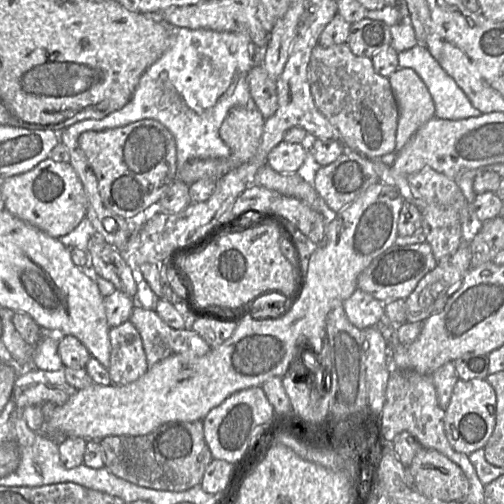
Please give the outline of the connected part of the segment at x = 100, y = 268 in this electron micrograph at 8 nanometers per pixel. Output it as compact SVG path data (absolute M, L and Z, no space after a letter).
M97 232L89 240L87 252L93 275L112 282L116 290L130 297L135 296L137 285L133 275L133 266L126 256L122 256Z

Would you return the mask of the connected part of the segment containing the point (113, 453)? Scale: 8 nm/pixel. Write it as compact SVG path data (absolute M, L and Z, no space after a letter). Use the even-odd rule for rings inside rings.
M202 420L166 422L140 436L108 436L100 441L100 445L109 471L123 480L154 490L181 492L200 485L206 468L213 460Z

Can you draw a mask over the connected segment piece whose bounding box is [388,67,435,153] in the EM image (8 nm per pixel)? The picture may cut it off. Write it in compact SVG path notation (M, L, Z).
M399 67L388 80L399 109L394 150L398 153L422 125L435 117L435 105L413 69Z

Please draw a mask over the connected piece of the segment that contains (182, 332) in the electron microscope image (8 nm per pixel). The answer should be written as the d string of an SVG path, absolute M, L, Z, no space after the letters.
M134 306L129 321L142 338L148 368L174 354L202 357L211 349L194 330L170 327L155 310Z

